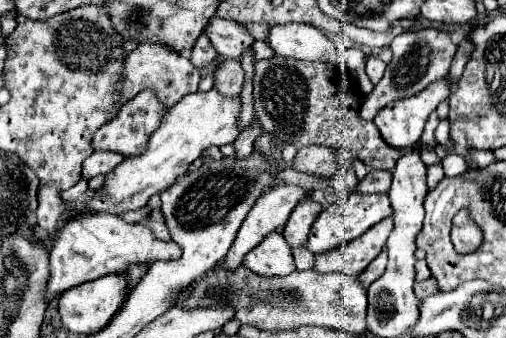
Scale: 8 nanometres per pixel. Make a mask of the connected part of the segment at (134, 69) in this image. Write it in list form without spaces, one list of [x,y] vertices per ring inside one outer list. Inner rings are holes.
[[[140,44],[126,60],[124,60],[124,72],[120,76],[120,80],[116,82],[116,92],[120,94],[120,98],[124,98],[122,102],[126,104],[128,100],[132,100],[140,90],[152,90],[156,94],[156,98],[160,100],[160,104],[164,108],[174,106],[176,102],[180,102],[186,94],[192,94],[198,88],[200,82],[200,72],[192,66],[192,62],[176,52],[170,52],[166,46],[156,46],[156,44]]]

